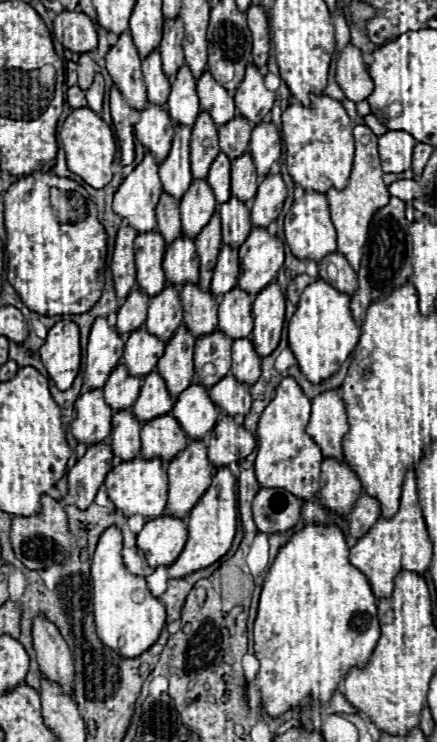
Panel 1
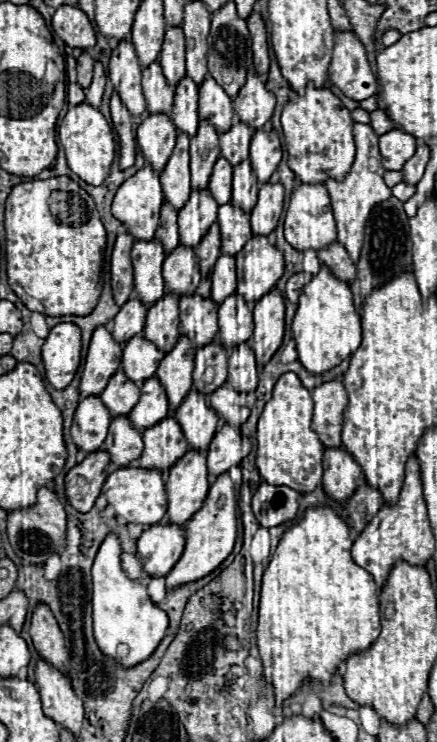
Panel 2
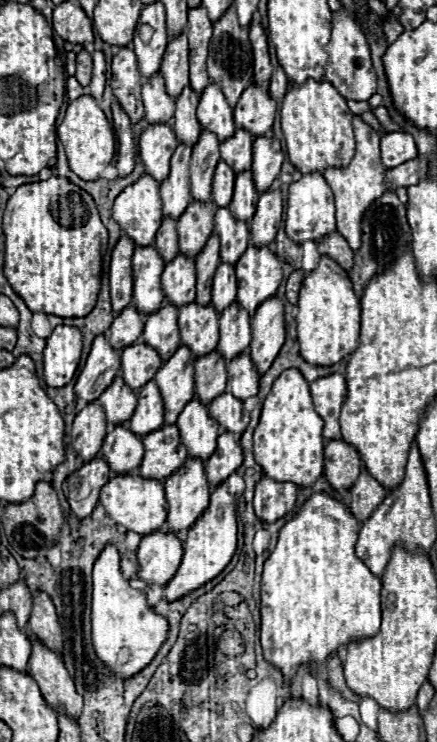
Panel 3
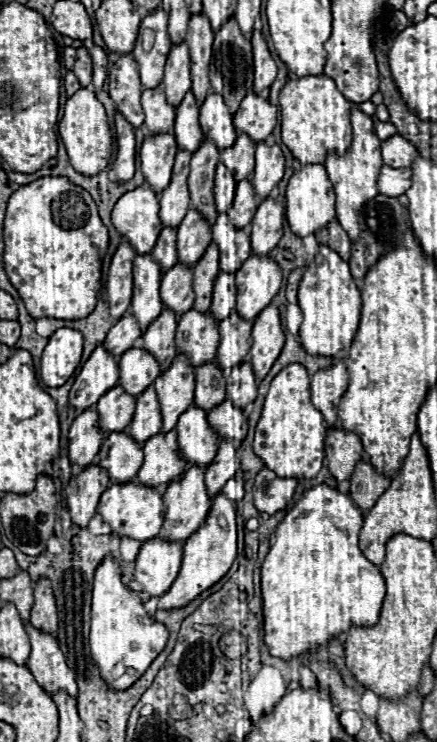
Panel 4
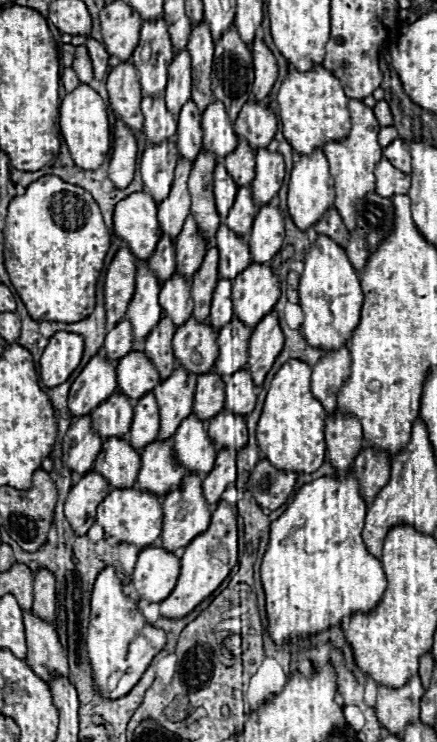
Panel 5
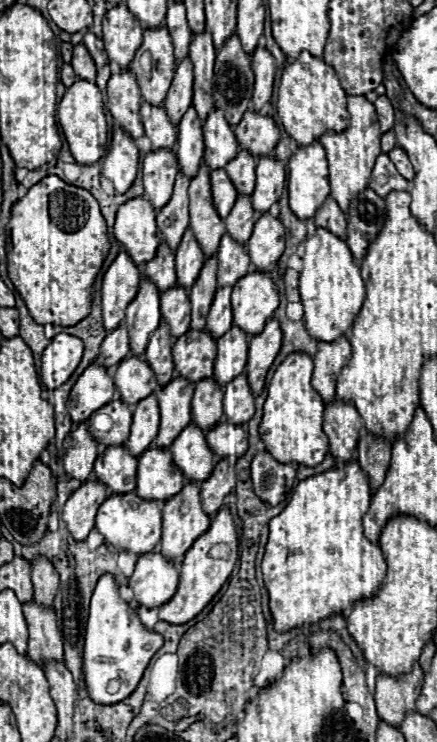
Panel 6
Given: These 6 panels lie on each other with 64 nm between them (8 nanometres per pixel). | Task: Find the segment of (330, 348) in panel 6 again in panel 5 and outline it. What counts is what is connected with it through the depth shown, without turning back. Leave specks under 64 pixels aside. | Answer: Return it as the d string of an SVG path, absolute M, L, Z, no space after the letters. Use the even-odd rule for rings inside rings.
M342 346L338 350L326 350L322 362L318 362L312 370L312 394L322 402L324 410L332 414L336 410L336 396L342 382L348 378L350 370L350 350Z

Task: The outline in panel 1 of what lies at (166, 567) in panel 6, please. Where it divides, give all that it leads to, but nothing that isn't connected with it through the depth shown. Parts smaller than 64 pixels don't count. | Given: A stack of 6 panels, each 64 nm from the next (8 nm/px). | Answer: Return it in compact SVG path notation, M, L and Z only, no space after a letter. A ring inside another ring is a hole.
M160 516L142 528L138 534L138 550L144 552L150 568L170 566L182 552L188 538L186 520Z

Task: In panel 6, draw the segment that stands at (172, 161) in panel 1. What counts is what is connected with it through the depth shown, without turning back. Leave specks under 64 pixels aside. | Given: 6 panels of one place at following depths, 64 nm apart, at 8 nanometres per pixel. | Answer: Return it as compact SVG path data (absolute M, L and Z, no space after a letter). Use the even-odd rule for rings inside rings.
M182 174L176 176L174 194L170 202L158 210L158 230L162 232L164 242L172 252L178 250L178 242L182 240L186 228L188 228L188 184L190 180Z

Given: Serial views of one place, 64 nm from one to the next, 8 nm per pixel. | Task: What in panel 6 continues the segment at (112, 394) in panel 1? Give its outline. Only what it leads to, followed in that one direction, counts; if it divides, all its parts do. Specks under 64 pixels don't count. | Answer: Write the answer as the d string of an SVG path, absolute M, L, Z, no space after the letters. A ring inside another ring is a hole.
M112 400L90 416L90 434L98 444L122 446L130 436L130 422L132 422L130 408L120 400ZM100 412L106 414L108 418L106 420L100 418Z

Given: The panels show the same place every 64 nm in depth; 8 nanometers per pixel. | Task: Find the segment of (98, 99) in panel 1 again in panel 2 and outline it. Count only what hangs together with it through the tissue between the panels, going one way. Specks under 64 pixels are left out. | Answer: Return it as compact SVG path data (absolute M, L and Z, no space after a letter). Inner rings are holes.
M96 60L96 64L94 64L94 78L92 78L92 84L86 90L86 102L90 102L92 106L100 106L102 94L104 94L104 84L106 84L104 66L102 66L100 60Z

